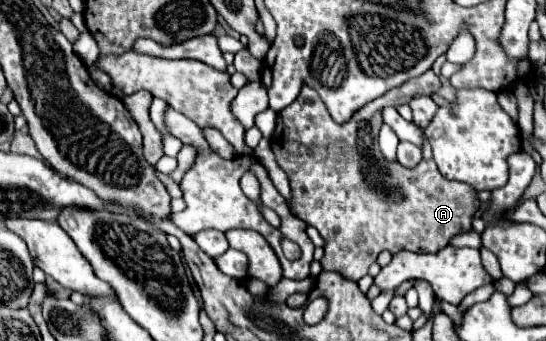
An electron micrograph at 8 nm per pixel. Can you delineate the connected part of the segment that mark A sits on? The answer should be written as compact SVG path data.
M427 70L419 78L411 78L409 82L375 98L375 102L369 102L367 106L363 106L363 110L357 110L345 124L337 124L327 114L327 108L323 106L319 94L313 88L303 86L297 100L277 112L277 126L271 136L271 150L279 168L289 178L293 214L313 224L325 240L325 254L321 260L325 270L337 270L351 280L359 280L367 274L369 266L383 250L389 250L393 254L399 250L437 252L449 244L451 236L471 230L471 218L479 208L479 200L471 186L461 182L447 182L447 178L439 174L439 168L433 160L421 160L421 164L411 170L403 168L399 162L387 162L377 146L379 126L383 124L381 110L385 106L397 108L401 104L409 104L415 96L431 96L439 88L439 76L433 70Z

